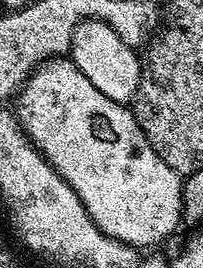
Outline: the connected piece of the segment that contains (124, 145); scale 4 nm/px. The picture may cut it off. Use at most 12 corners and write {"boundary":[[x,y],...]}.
{"boundary":[[69,57],[18,122],[108,237],[179,229],[183,175]]}

